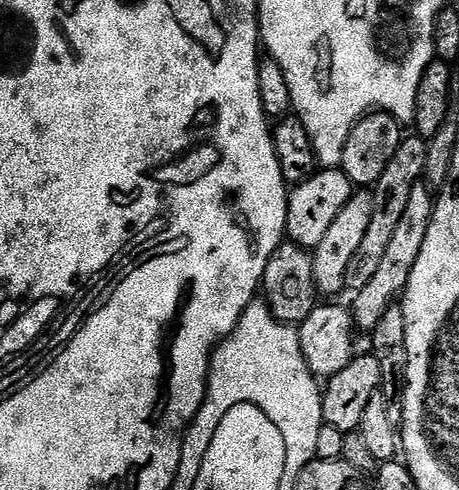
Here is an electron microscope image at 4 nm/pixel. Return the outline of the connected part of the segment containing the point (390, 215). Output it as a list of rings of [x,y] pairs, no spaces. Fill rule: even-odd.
[[[409,134],[404,137],[395,150],[395,158],[387,162],[387,170],[383,170],[383,178],[379,178],[377,184],[372,185],[373,193],[373,213],[371,222],[367,226],[367,234],[363,238],[359,250],[355,253],[355,258],[351,258],[351,263],[347,266],[345,275],[345,286],[350,293],[356,294],[371,282],[371,277],[376,273],[382,262],[383,254],[387,250],[387,245],[391,242],[395,229],[399,226],[399,218],[403,218],[403,209],[407,207],[408,200],[411,199],[411,190],[422,183],[427,166],[427,143],[416,134]]]

